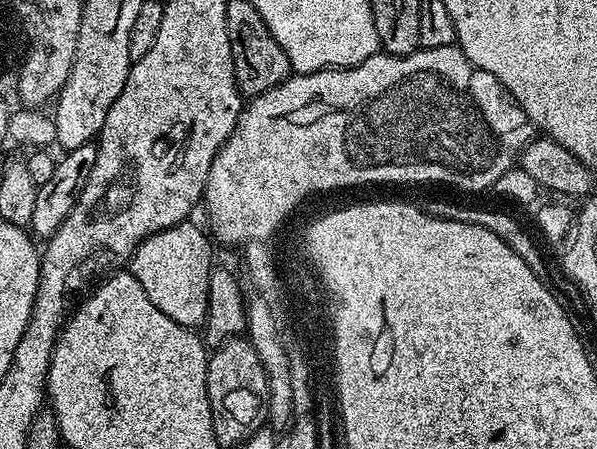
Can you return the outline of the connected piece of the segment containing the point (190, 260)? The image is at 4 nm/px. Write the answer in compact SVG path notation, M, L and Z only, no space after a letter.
M183 222L153 232L138 249L131 254L128 270L144 286L144 294L160 314L168 314L172 322L180 322L185 328L201 329L206 322L208 308L208 278L214 252L210 249L212 240L191 222Z

